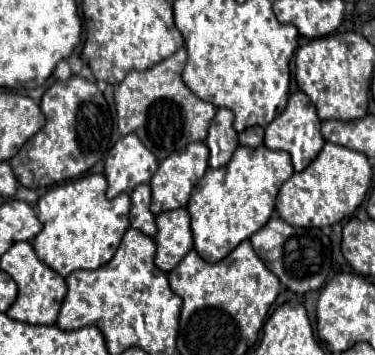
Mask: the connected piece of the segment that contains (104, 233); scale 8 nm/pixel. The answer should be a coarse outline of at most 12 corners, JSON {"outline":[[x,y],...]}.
{"outline":[[105,175],[39,199],[37,257],[61,277],[97,269],[129,229]]}

